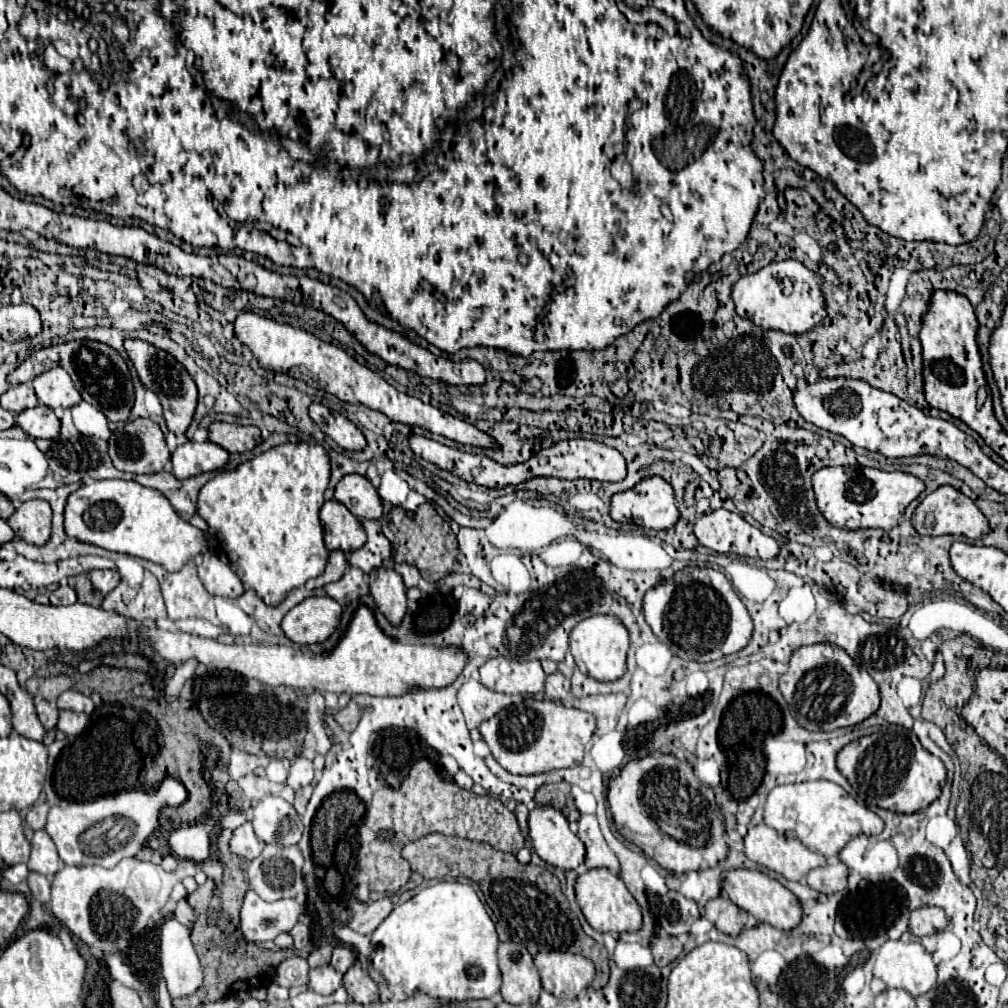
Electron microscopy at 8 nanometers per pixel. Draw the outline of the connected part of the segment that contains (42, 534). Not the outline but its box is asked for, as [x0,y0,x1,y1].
[6,499,52,545]

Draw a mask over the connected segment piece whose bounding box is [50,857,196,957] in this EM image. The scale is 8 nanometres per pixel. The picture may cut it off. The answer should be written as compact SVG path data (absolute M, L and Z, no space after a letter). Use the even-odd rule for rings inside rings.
M134 857L122 859L114 869L102 869L102 867L96 867L96 865L86 865L86 867L68 867L66 865L54 875L50 909L52 909L54 917L58 917L62 921L62 925L66 925L70 929L72 935L76 935L88 947L98 949L106 957L112 951L126 949L136 935L140 935L148 925L154 925L152 917L166 905L174 883L181 880L182 874L183 877L184 873L185 877L196 874L196 865L193 861L182 859L178 863L180 864L173 873L166 873L160 865L138 861Z

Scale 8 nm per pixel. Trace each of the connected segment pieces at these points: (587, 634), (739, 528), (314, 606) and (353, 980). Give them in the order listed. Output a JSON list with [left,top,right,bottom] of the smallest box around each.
[[570,617,630,681],[694,509,778,559],[282,597,342,645],[344,963,378,1003]]

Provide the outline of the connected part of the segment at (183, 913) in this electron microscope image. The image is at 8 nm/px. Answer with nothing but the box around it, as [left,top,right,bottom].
[174,899,194,929]

